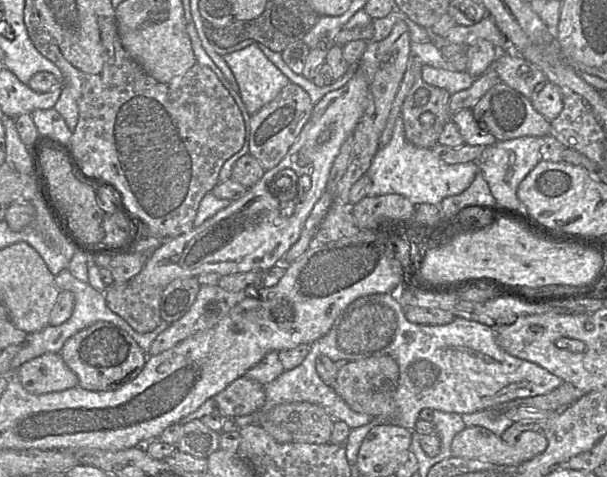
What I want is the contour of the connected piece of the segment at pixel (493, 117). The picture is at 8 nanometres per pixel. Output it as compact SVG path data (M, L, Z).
M502 82L488 90L472 108L472 112L479 126L491 133L497 141L549 135L551 121L535 110L530 99Z

